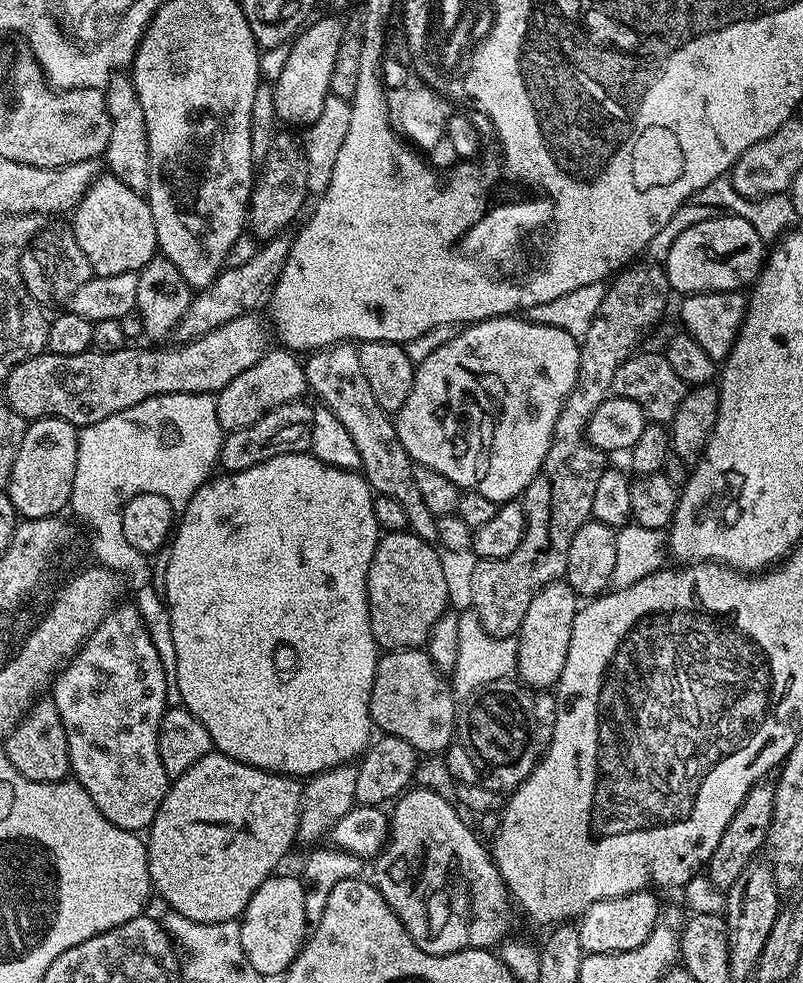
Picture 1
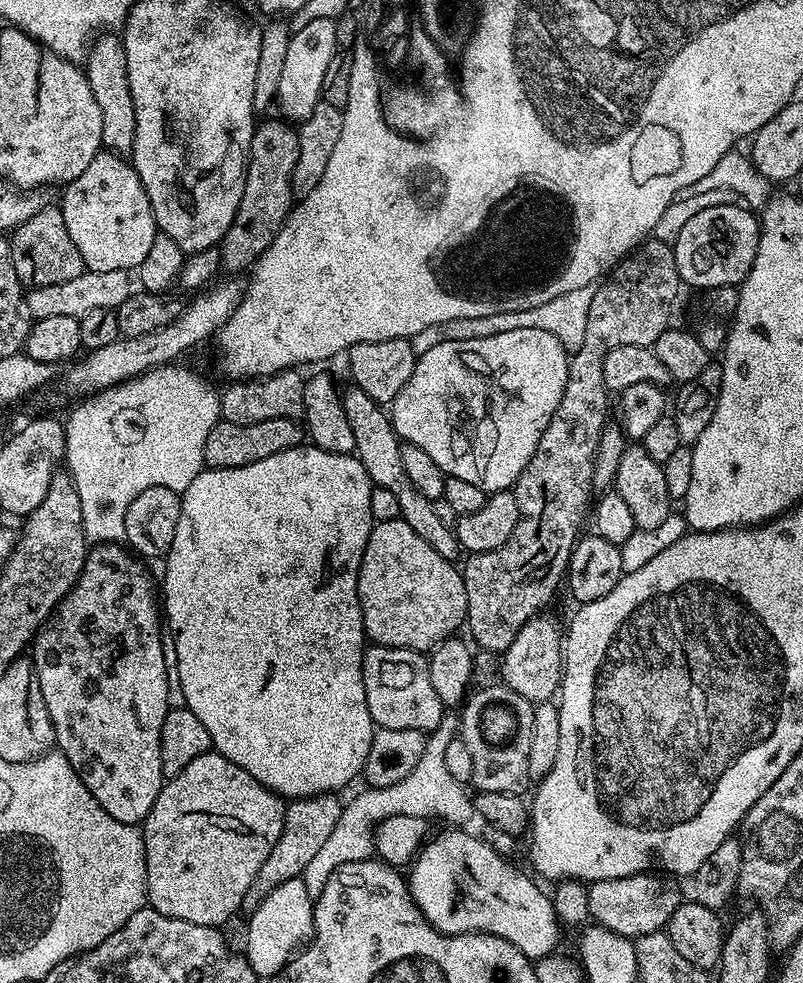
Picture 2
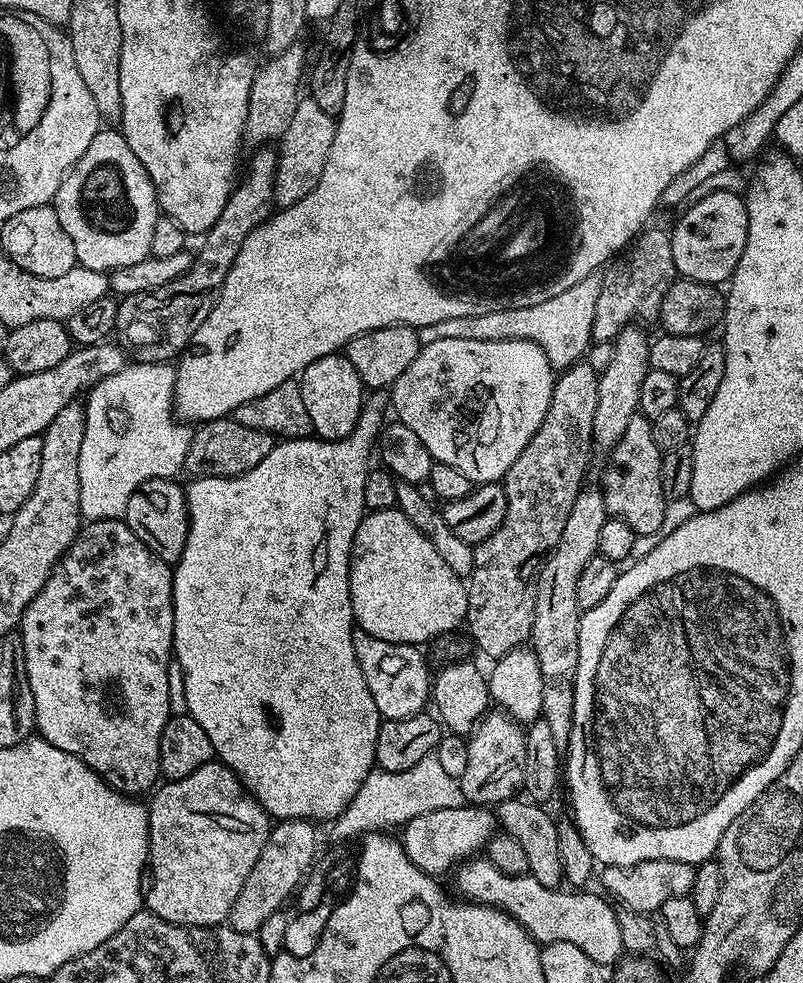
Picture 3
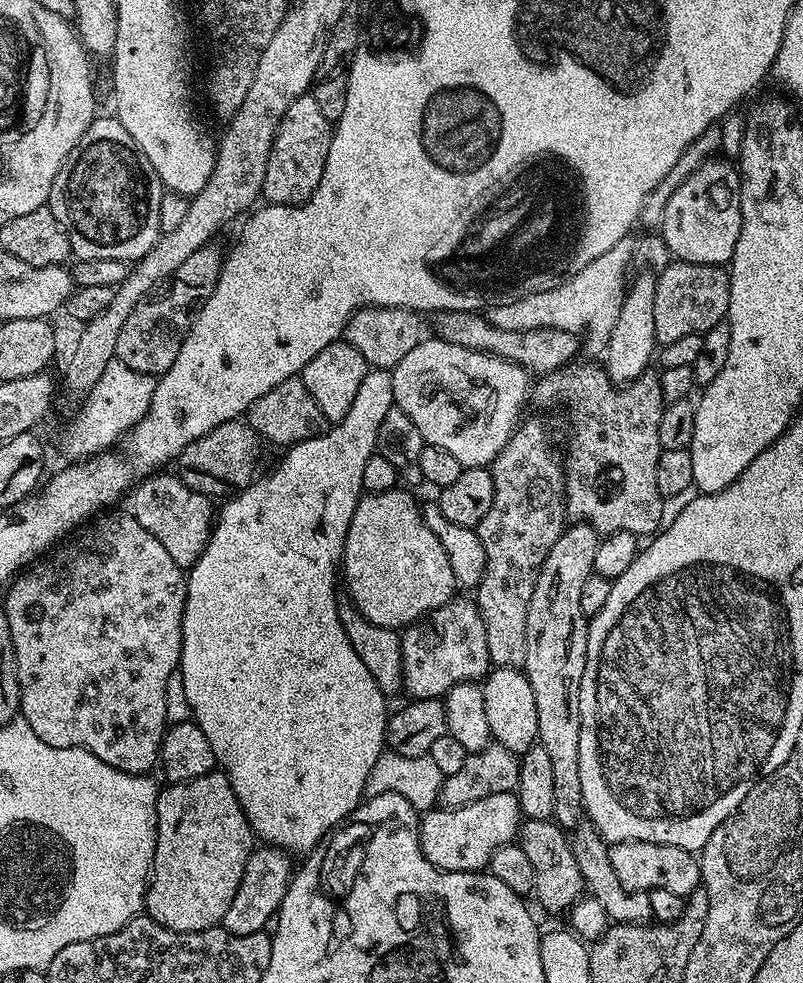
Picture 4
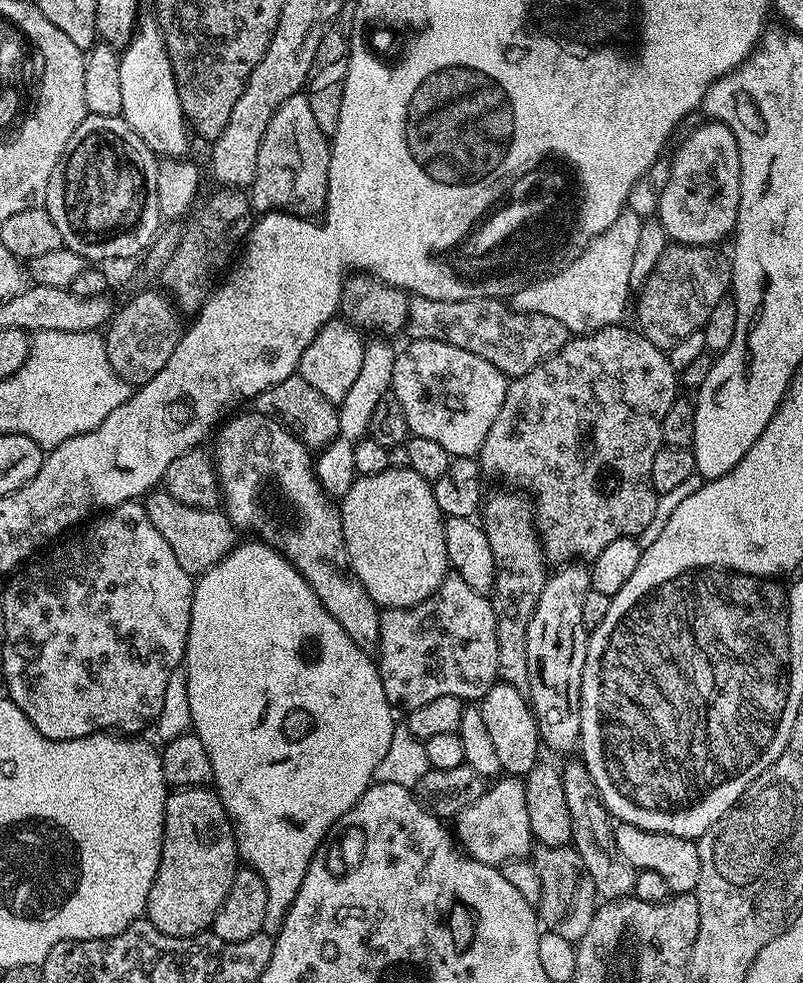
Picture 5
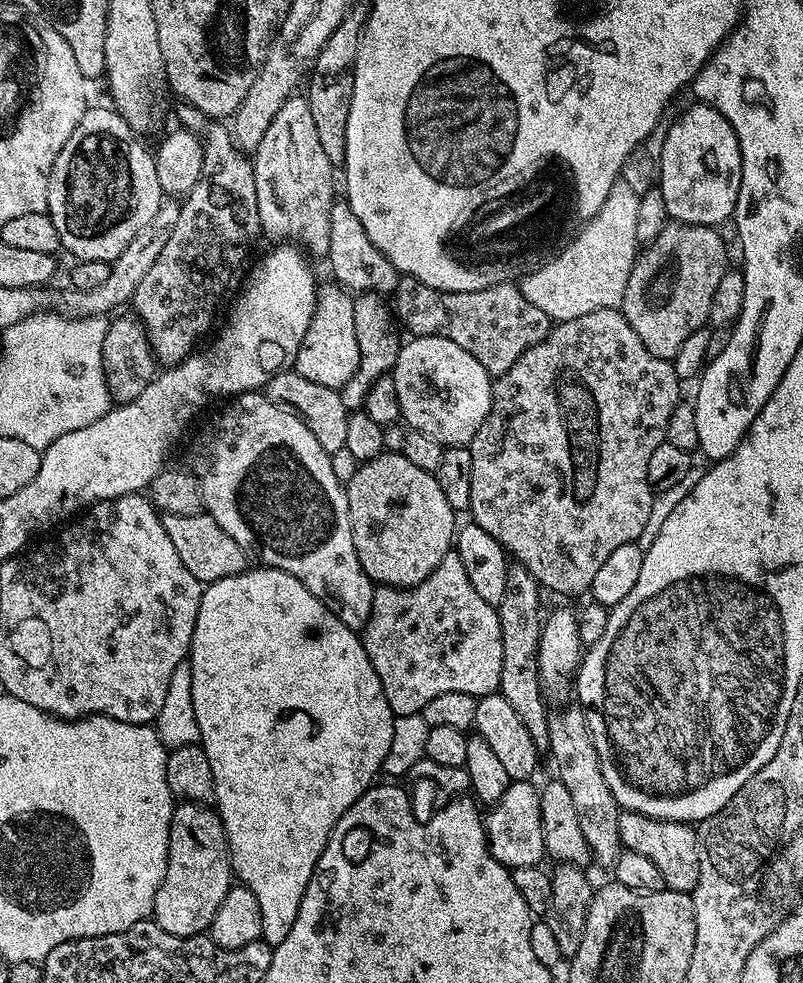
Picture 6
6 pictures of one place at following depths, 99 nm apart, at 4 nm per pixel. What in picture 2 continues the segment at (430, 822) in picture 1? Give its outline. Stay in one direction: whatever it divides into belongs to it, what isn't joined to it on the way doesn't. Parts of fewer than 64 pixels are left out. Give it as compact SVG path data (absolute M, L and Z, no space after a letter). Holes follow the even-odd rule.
M456 826L444 831L448 832L433 835L421 847L406 872L408 892L428 925L443 936L485 932L506 938L533 962L553 955L562 925L556 918L551 895L544 893L527 871L515 868L511 859L492 850L479 835L471 836L468 830Z

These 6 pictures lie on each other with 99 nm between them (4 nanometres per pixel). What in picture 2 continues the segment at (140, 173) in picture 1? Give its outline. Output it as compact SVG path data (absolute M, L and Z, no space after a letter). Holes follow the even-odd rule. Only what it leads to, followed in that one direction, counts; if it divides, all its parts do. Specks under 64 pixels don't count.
M100 34L91 41L87 49L88 61L82 64L84 77L90 82L90 91L102 110L102 145L107 151L127 157L134 146L134 98L130 94L130 78L126 70L124 41L116 34Z

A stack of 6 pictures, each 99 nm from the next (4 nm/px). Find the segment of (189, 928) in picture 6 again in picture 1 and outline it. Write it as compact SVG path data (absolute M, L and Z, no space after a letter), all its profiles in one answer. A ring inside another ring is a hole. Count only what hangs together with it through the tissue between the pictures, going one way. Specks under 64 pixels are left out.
M215 750L198 758L186 774L169 783L162 806L158 806L158 814L154 814L154 822L146 832L148 869L155 895L160 895L171 911L194 922L209 924L242 917L251 896L279 869L276 867L284 855L297 843L301 791L299 779L243 764Z

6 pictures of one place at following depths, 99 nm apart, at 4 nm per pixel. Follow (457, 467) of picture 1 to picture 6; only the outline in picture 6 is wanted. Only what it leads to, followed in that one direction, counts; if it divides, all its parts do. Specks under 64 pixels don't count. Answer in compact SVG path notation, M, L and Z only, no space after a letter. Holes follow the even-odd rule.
M418 336L401 347L391 378L394 390L398 390L400 415L411 430L422 430L431 434L445 446L467 446L471 444L478 426L490 414L492 405L493 377L474 358L466 354L462 346L441 336Z

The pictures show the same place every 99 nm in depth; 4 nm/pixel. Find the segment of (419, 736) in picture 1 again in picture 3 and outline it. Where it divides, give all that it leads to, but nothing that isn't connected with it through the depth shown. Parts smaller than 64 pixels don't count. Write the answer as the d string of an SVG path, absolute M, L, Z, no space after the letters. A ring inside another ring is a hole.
M359 630L352 633L352 645L380 717L384 720L401 720L423 713L429 707L430 672L428 676L428 664L417 645L382 642L382 638L374 638L374 634Z

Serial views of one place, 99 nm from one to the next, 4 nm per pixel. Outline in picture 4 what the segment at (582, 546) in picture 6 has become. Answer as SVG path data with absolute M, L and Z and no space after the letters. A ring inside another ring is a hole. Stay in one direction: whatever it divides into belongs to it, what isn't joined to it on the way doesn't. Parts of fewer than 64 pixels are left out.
M573 362L564 365L559 372L550 372L539 377L534 384L534 400L544 408L565 404L568 416L576 423L572 445L566 452L565 513L573 521L591 524L595 532L629 532L638 538L648 538L660 528L662 506L665 497L658 494L658 458L661 454L658 442L658 422L662 422L664 405L660 377L649 370L631 384L617 386L608 376L607 367L596 364Z

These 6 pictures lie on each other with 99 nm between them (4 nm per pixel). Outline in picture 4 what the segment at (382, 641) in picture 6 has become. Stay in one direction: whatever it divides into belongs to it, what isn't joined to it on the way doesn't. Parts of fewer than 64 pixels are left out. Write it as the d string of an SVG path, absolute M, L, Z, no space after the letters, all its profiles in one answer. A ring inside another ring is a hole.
M460 599L449 600L425 619L403 629L403 691L409 692L413 701L443 698L454 686L483 681L490 671L490 650L486 650L486 626L482 626L480 611L471 599Z

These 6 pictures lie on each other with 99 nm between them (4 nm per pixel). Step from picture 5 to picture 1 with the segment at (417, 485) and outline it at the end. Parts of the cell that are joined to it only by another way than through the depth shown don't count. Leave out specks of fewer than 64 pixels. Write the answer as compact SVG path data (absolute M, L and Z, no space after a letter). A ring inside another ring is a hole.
M410 530L384 532L374 550L368 575L368 609L370 626L377 645L384 650L420 650L427 645L428 635L442 613L449 611L448 580L444 577L444 564L429 541Z

